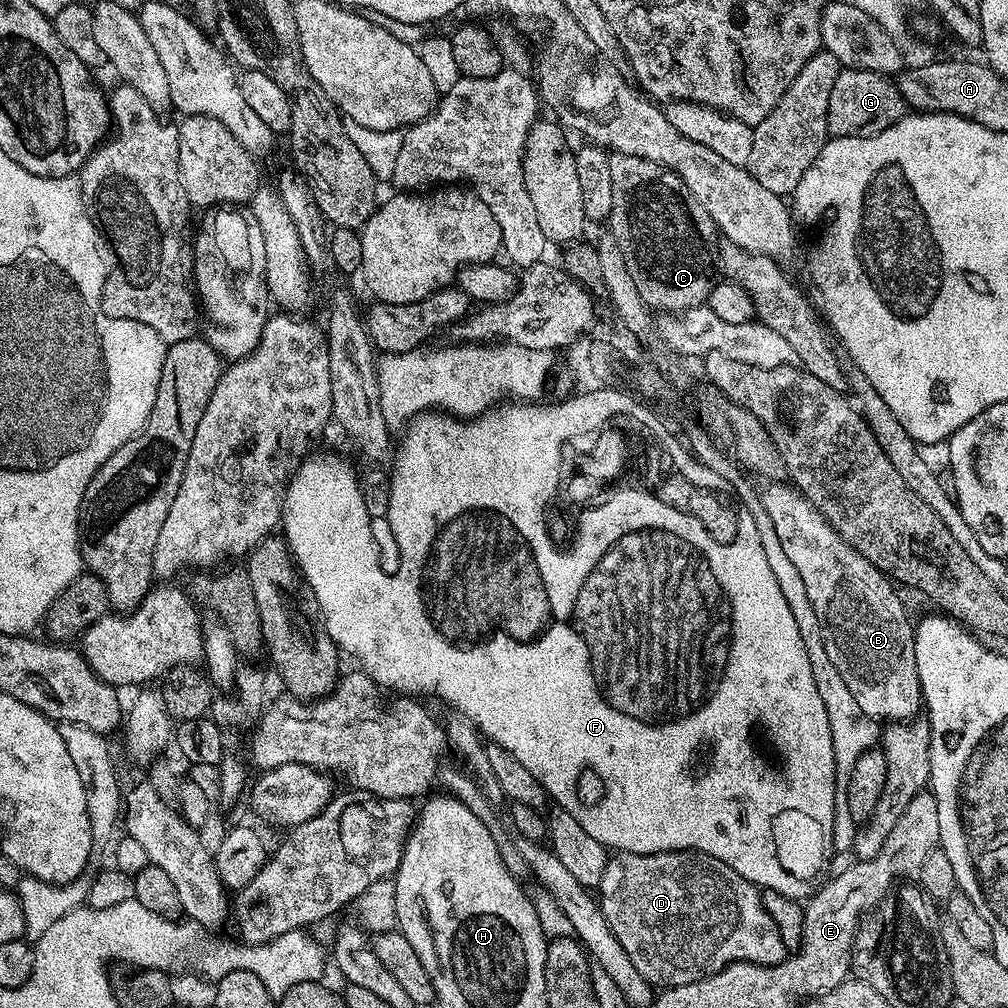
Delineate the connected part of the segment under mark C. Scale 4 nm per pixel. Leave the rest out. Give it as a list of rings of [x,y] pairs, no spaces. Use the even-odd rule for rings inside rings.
[[[612,152],[608,161],[610,182],[614,186],[614,202],[606,224],[607,227],[612,227],[612,236],[617,244],[615,247],[626,262],[626,270],[630,278],[634,278],[634,286],[638,286],[638,294],[644,299],[644,303],[649,309],[661,310],[666,314],[685,312],[707,305],[710,290],[714,290],[722,276],[722,240],[710,214],[706,214],[698,198],[690,194],[686,182],[682,182],[677,172],[671,172],[669,168],[650,162],[646,158],[622,152]]]

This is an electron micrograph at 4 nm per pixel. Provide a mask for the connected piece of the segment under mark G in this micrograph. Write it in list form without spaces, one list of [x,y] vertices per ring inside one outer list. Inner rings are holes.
[[[844,68],[834,81],[834,90],[830,90],[828,107],[829,137],[873,136],[882,134],[894,126],[906,114],[906,105],[895,83],[887,76],[879,76],[870,70]]]

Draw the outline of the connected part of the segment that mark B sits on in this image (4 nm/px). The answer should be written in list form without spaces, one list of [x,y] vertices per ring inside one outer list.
[[[776,484],[762,492],[764,509],[774,522],[774,530],[778,540],[782,542],[782,550],[786,550],[786,558],[794,562],[802,582],[806,585],[806,594],[814,606],[814,614],[818,614],[818,622],[822,626],[822,642],[826,642],[826,654],[830,654],[830,662],[838,666],[838,674],[850,686],[850,694],[858,701],[858,706],[867,716],[880,722],[907,722],[921,711],[922,697],[920,679],[914,654],[916,634],[913,621],[908,621],[908,612],[900,601],[897,585],[889,577],[871,564],[854,546],[850,546],[828,523],[817,508],[805,498],[795,487]]]

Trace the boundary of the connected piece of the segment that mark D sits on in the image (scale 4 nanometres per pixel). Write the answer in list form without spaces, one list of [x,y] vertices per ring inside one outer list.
[[[622,852],[609,859],[606,870],[602,874],[602,882],[598,889],[598,901],[610,930],[613,931],[618,942],[630,956],[635,968],[644,975],[650,985],[664,988],[677,988],[695,980],[706,978],[710,974],[720,972],[728,964],[737,964],[745,960],[750,964],[781,964],[786,959],[786,945],[780,932],[776,928],[770,914],[764,909],[761,889],[750,883],[742,874],[738,874],[726,862],[714,858],[710,854],[701,852]]]

